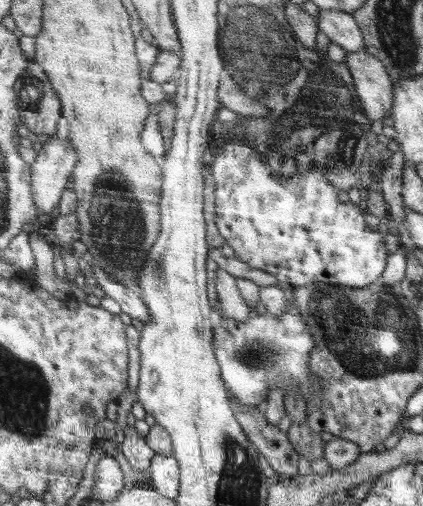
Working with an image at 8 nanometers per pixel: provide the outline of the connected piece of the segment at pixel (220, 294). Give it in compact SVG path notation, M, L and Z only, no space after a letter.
M221 268L215 270L214 277L220 311L226 318L241 322L247 321L252 313L237 288L236 277Z

